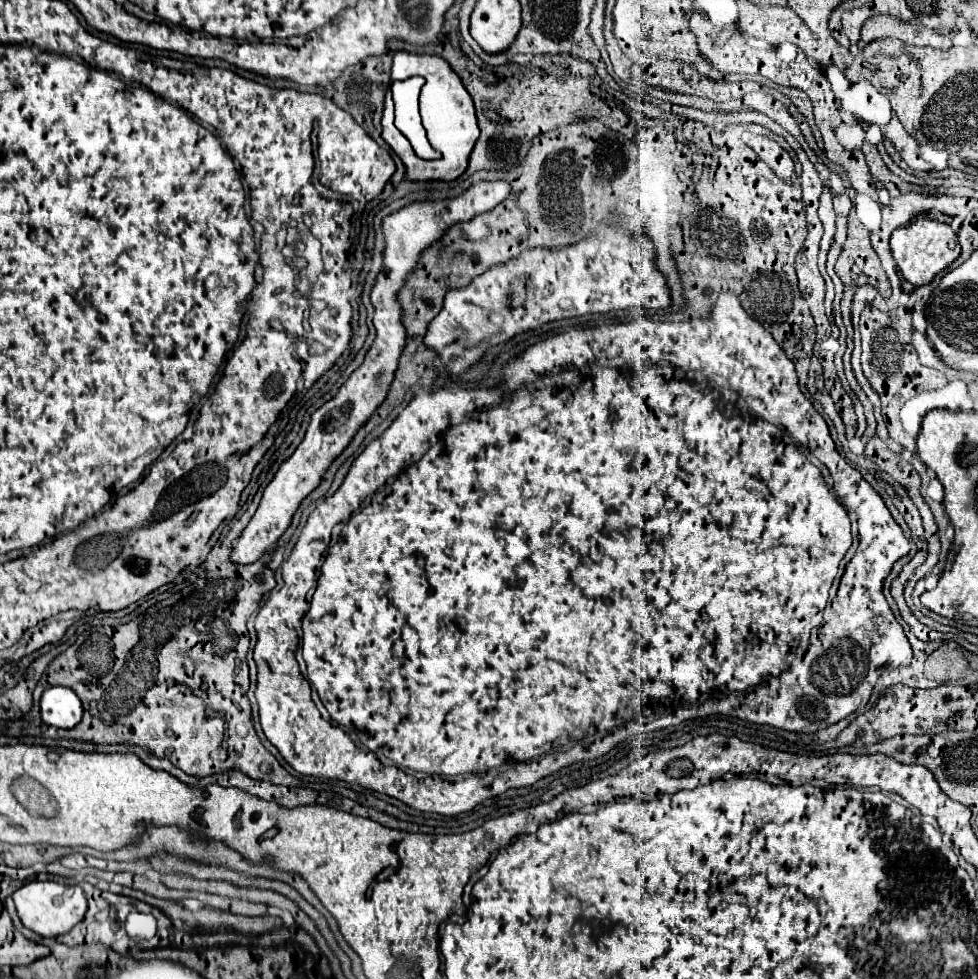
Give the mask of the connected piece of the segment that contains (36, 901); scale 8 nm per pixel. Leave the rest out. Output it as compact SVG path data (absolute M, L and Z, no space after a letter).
M29 882L13 892L13 900L23 926L47 938L69 932L77 922L81 922L87 910L87 898L79 886L65 886L57 882Z

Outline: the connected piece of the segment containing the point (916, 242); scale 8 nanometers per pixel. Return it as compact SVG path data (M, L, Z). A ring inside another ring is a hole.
M915 218L907 226L895 230L891 234L891 250L903 278L913 286L929 284L939 272L949 268L961 254L957 234L949 224L941 224L929 218Z

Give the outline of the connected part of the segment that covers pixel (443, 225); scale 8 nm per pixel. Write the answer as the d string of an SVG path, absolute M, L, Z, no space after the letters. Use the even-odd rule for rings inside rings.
M477 182L473 184L463 196L453 200L441 202L413 202L399 212L389 214L383 220L383 234L385 234L385 254L383 254L383 270L377 276L377 284L371 292L371 302L375 306L373 324L377 328L377 338L371 350L365 356L365 362L351 374L351 378L341 386L337 396L325 402L319 410L313 412L305 440L293 452L293 456L283 462L265 488L261 504L253 514L247 528L241 532L239 540L233 544L233 552L229 556L235 564L253 564L269 552L283 532L291 526L291 518L299 504L319 486L323 474L329 470L333 460L349 446L353 436L367 424L371 414L385 402L391 382L395 378L399 356L405 348L405 326L403 326L403 308L397 300L399 290L405 286L407 276L419 266L421 254L433 244L443 238L443 234L457 222L469 222L477 214L493 210L509 196L511 188L507 182Z

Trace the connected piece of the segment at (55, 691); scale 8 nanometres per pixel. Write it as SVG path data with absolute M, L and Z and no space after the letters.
M49 688L41 696L41 720L55 728L73 728L83 714L81 700L69 688Z

